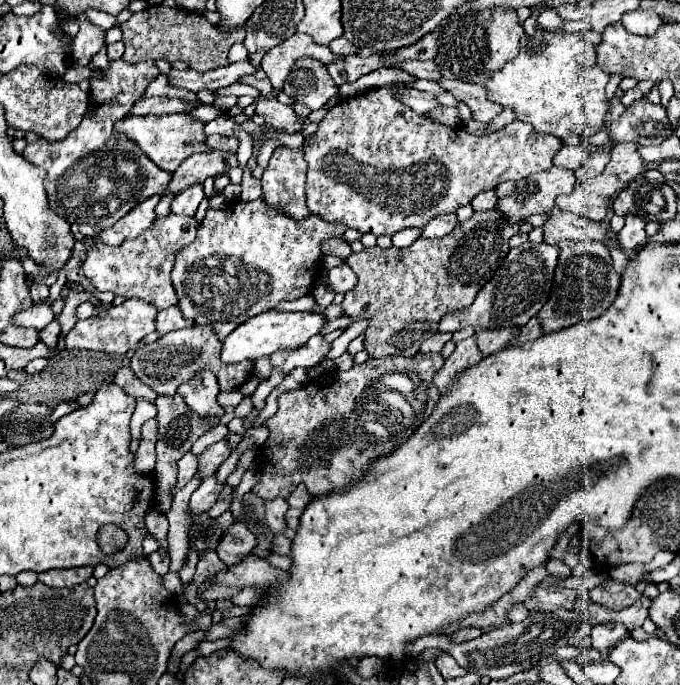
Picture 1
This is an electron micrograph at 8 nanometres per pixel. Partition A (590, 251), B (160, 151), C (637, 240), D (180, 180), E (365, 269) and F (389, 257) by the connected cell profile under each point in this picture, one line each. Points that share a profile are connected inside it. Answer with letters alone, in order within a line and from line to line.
A
B
C
D
E F

